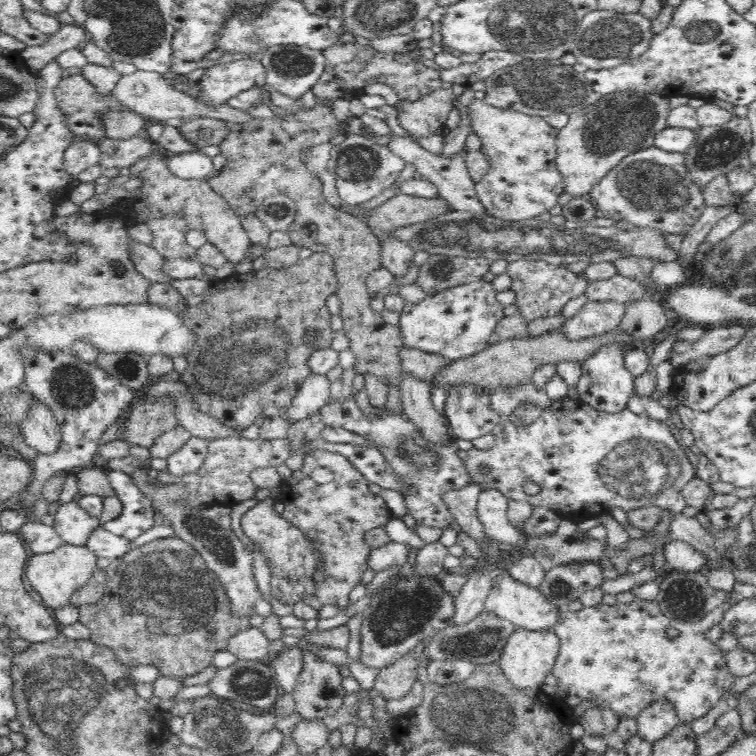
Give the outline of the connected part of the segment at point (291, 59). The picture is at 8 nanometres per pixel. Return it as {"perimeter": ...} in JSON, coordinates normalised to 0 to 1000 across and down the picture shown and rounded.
{"perimeter":[[[378,57],[353,63],[345,71],[344,78],[352,93],[353,115],[361,115],[369,123],[388,132],[414,118],[415,111],[425,103],[430,89],[430,77],[425,66]]]}

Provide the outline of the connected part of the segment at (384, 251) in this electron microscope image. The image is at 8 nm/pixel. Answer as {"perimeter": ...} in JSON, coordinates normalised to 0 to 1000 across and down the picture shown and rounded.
{"perimeter":[[[512,313],[503,319],[504,352],[520,364],[536,365],[548,349],[548,329],[532,315]]]}

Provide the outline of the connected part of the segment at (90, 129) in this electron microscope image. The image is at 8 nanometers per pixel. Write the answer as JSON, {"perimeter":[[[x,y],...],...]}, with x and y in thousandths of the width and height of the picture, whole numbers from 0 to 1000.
{"perimeter":[[[111,102],[81,103],[73,118],[75,139],[89,152],[89,167],[108,185],[131,189],[140,183],[130,153],[143,146],[164,146],[151,127],[126,124]]]}

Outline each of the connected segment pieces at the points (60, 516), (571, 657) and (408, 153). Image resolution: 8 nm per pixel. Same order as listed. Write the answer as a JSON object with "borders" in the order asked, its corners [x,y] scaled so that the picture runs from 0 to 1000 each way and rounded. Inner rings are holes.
{"borders":[[[[102,664],[83,665],[74,675],[70,696],[85,718],[111,722],[119,706],[135,693],[131,683],[116,679]]],[[[970,779],[947,807],[915,824],[884,817],[876,812],[866,795],[844,791],[839,796],[816,796],[807,802],[794,799],[771,803],[762,810],[739,807],[731,835],[739,843],[741,860],[730,889],[738,899],[739,917],[763,921],[770,927],[780,926],[786,935],[807,939],[816,948],[841,950],[857,934],[872,930],[889,934],[899,959],[913,958],[922,950],[934,947],[971,907],[974,899],[974,893],[960,874],[960,862],[950,852],[939,849],[934,844],[934,836],[952,825],[959,810],[975,799],[979,791]],[[889,831],[899,835],[899,839],[893,844],[884,844],[882,832]]],[[[516,179],[516,188],[512,193],[522,202],[526,204],[537,217],[544,217],[550,221],[550,231],[566,234],[566,238],[573,242],[578,249],[579,257],[599,275],[599,279],[619,279],[626,283],[647,284],[643,274],[638,271],[632,262],[632,255],[627,250],[628,241],[622,235],[622,231],[614,221],[614,206],[619,204],[615,198],[607,205],[606,210],[585,210],[579,205],[566,201],[553,192],[549,185],[540,181],[529,181]]]]}

